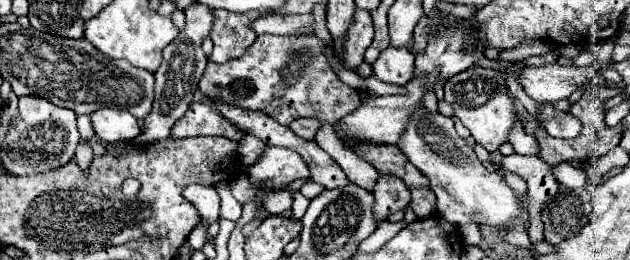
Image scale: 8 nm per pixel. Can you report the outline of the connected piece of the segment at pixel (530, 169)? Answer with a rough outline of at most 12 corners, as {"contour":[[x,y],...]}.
{"contour":[[511,154],[501,168],[527,180],[531,242],[543,240],[539,218],[559,182],[551,168],[535,158]]}

